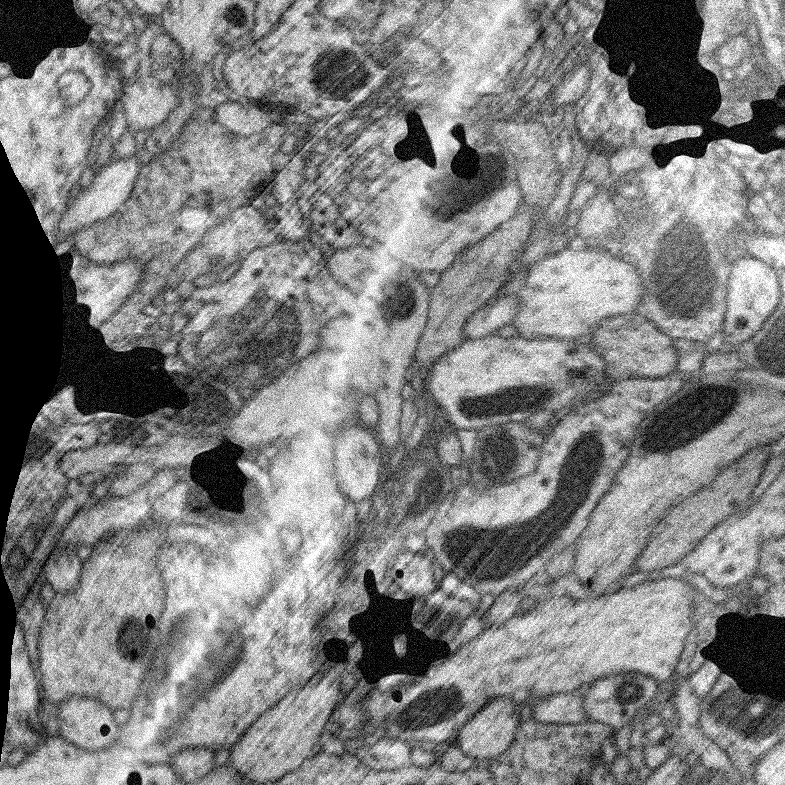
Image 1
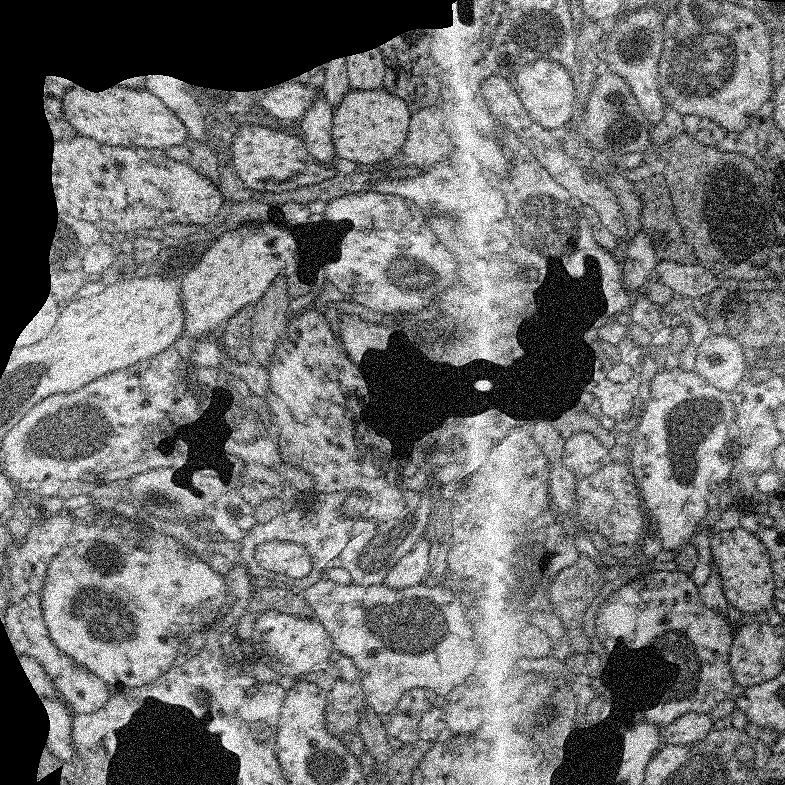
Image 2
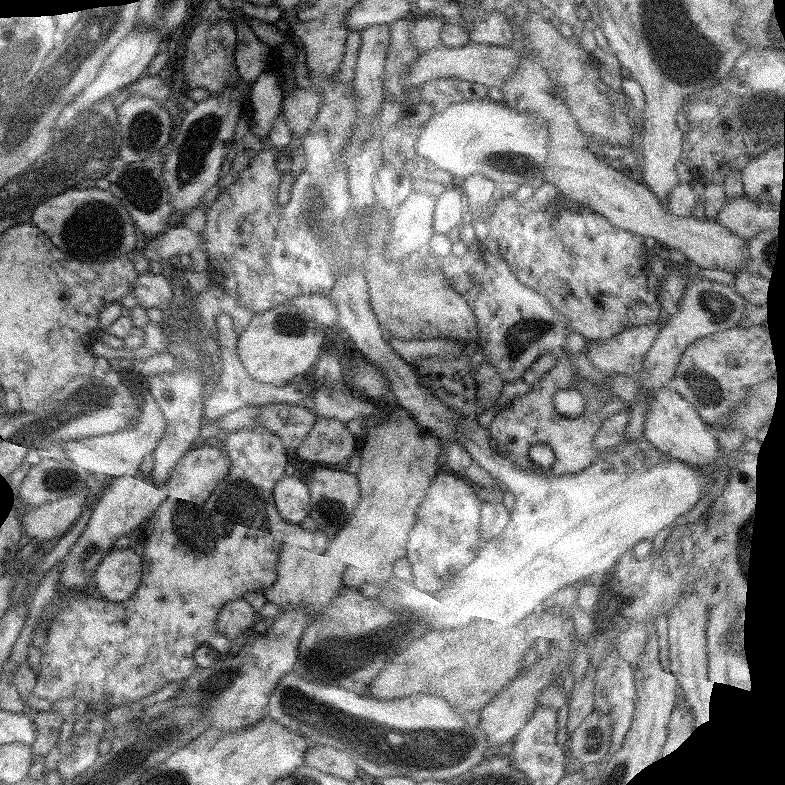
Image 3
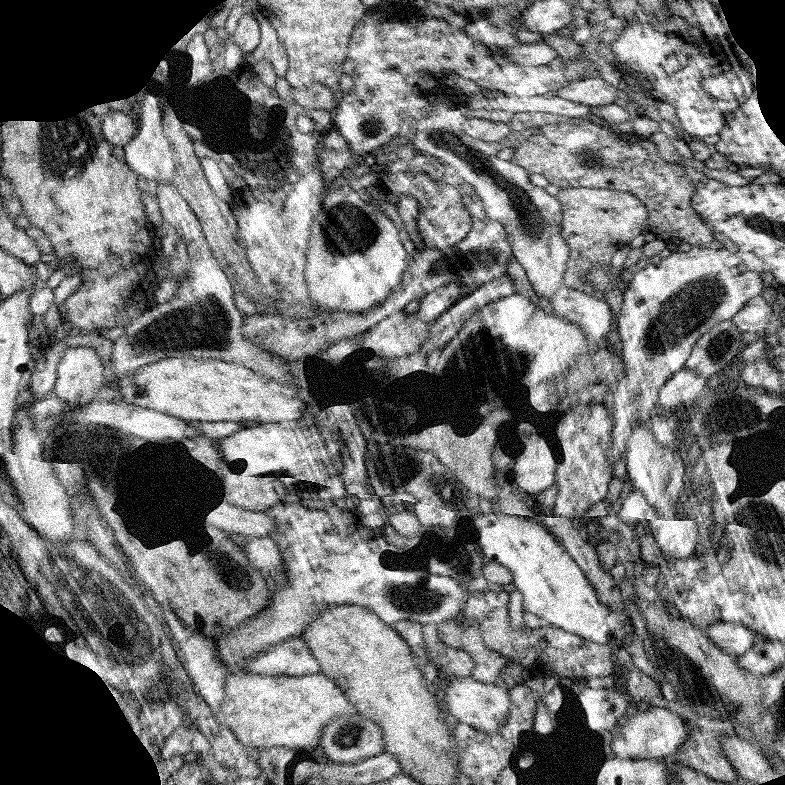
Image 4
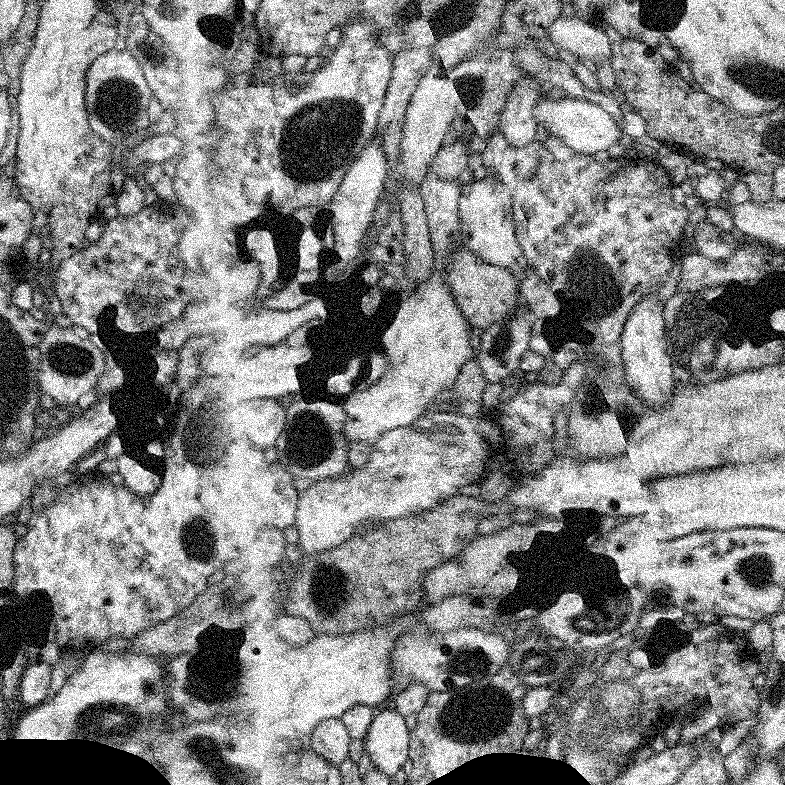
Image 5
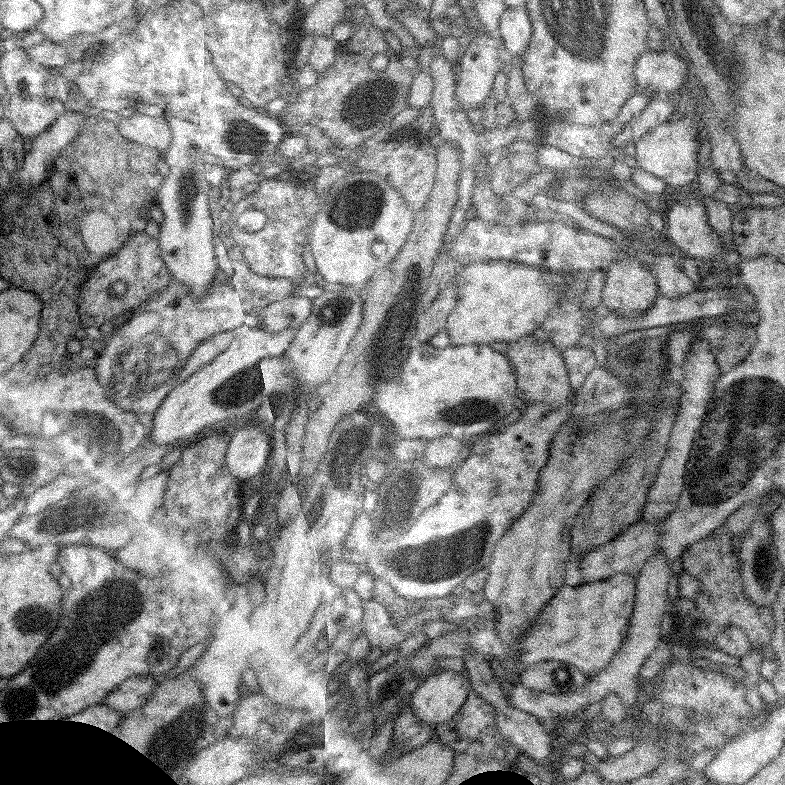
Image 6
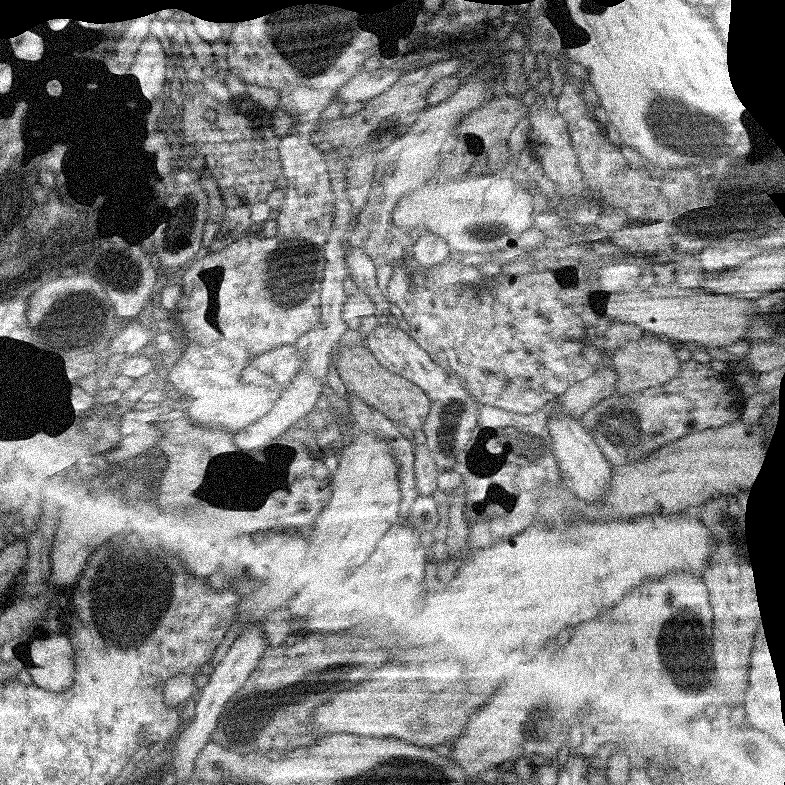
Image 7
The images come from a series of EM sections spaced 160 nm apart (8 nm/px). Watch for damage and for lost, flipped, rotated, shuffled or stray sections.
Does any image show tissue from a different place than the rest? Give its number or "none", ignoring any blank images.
2

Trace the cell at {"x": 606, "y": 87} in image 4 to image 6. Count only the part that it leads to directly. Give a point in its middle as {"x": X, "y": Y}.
{"x": 28, "y": 117}

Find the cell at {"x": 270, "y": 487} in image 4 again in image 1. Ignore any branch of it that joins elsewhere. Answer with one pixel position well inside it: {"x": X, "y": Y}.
{"x": 639, "y": 354}

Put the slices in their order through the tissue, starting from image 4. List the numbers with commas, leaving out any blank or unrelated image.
4, 6, 1, 5, 7, 3

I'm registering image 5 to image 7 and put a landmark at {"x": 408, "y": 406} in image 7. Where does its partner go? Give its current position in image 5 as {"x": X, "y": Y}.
{"x": 472, "y": 290}

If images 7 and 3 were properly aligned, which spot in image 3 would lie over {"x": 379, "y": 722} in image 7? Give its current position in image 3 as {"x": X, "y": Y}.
{"x": 447, "y": 678}

